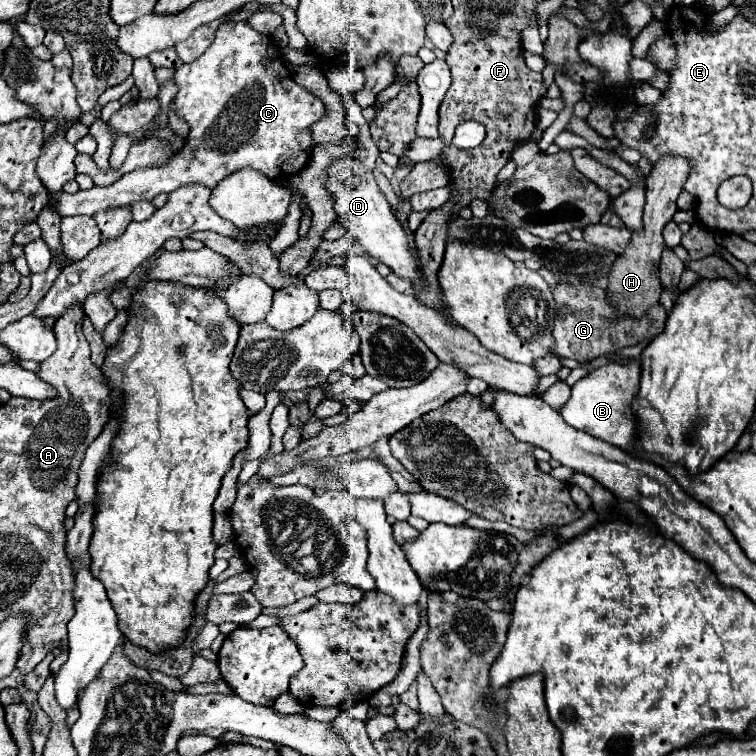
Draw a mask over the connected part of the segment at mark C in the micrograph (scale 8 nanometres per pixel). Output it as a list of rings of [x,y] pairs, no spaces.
[[[234,20],[222,24],[220,30],[216,32],[216,40],[200,58],[196,58],[192,64],[184,64],[182,68],[176,68],[176,84],[180,88],[174,98],[176,112],[180,118],[184,118],[190,124],[190,134],[182,152],[164,166],[136,168],[106,188],[94,186],[90,190],[80,190],[76,194],[58,192],[50,196],[52,210],[56,210],[60,216],[74,216],[74,214],[92,216],[98,210],[124,206],[138,200],[152,200],[160,192],[172,192],[192,182],[200,182],[206,184],[208,188],[214,188],[220,180],[224,180],[224,176],[248,166],[266,174],[272,180],[278,180],[284,178],[284,164],[288,178],[300,172],[310,160],[314,142],[310,138],[308,126],[312,126],[312,122],[324,116],[324,104],[320,98],[316,98],[312,92],[308,92],[306,88],[302,88],[290,78],[290,72],[282,60],[282,52],[274,42],[274,38],[256,32],[250,24],[234,22]]]

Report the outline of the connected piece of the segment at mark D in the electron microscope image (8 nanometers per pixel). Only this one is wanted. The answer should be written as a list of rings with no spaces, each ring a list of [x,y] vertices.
[[[342,156],[328,166],[328,180],[324,188],[334,200],[336,220],[346,226],[346,230],[362,244],[362,248],[378,262],[384,262],[396,276],[408,278],[410,282],[418,284],[422,278],[418,270],[418,260],[410,250],[406,232],[394,218],[386,196],[380,192],[374,174],[356,156]]]

